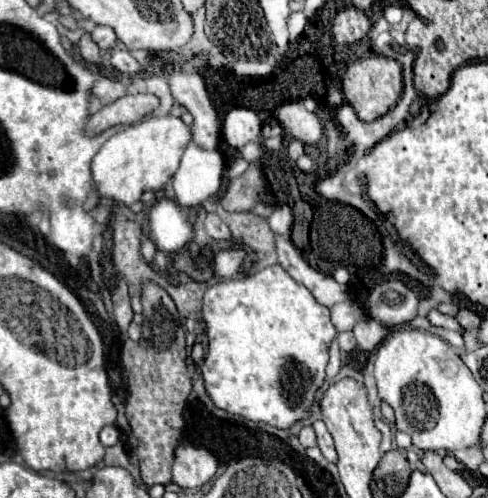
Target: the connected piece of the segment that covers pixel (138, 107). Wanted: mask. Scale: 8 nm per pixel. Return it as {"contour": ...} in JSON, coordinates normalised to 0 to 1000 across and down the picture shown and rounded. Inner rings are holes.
{"contour":[[[307,187],[287,191],[258,191],[225,211],[213,211],[201,227],[193,227],[180,239],[184,267],[209,267],[221,255],[234,251],[270,251],[291,243],[299,231],[307,231],[328,211],[328,199]]]}

